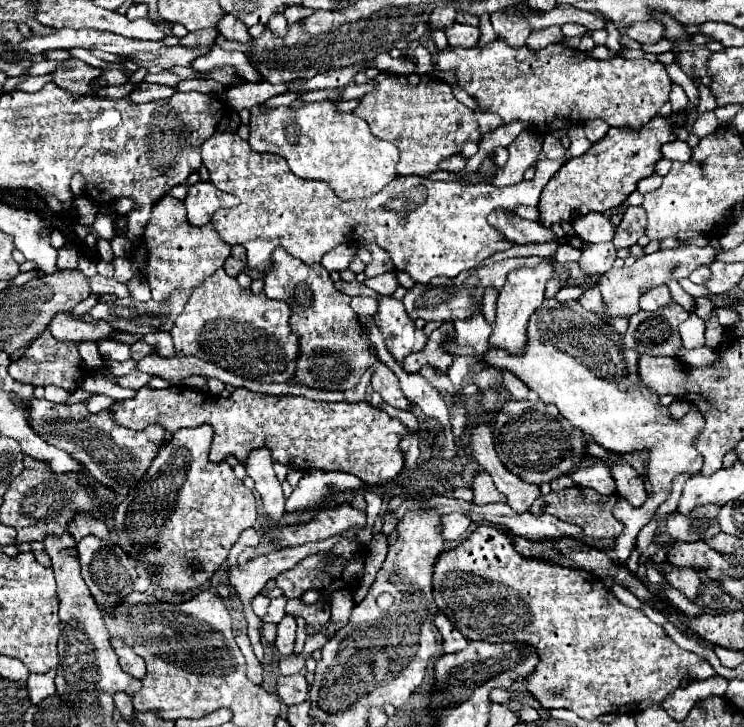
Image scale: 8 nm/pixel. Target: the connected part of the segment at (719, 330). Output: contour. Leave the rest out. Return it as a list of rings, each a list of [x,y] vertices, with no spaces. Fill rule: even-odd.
[[[713,312],[711,320],[707,322],[707,330],[705,330],[705,346],[715,350],[715,346],[719,346],[719,342],[723,340],[723,334],[725,334],[725,328],[719,324],[719,320],[717,320],[717,316]]]

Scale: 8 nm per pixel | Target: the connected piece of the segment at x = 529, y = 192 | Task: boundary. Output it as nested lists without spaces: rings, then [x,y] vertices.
[[[215,132],[203,146],[203,164],[211,174],[211,182],[221,190],[241,198],[241,204],[231,210],[217,210],[213,214],[213,226],[219,236],[233,244],[241,244],[247,250],[247,268],[265,274],[271,270],[271,254],[277,246],[285,248],[291,256],[303,260],[307,266],[321,262],[323,254],[339,244],[353,244],[359,240],[359,232],[365,234],[369,230],[375,234],[377,244],[387,250],[395,268],[399,272],[407,272],[415,282],[427,284],[433,276],[457,276],[465,268],[477,266],[481,260],[509,250],[513,242],[503,238],[503,234],[489,225],[489,212],[496,208],[515,206],[536,206],[543,186],[551,180],[551,176],[563,166],[563,160],[541,160],[535,166],[535,178],[531,182],[521,182],[517,185],[497,187],[492,184],[461,184],[461,182],[435,182],[419,176],[397,176],[391,186],[385,186],[379,194],[363,200],[341,200],[327,182],[307,180],[295,176],[287,160],[277,154],[255,154],[247,140],[241,140],[233,132]]]

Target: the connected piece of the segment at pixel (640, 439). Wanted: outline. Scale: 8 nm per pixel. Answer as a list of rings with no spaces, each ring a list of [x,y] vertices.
[[[549,298],[531,316],[527,326],[527,336],[529,336],[529,348],[523,356],[511,356],[505,350],[487,350],[483,354],[483,360],[491,362],[491,366],[511,370],[531,390],[535,390],[545,404],[555,404],[559,414],[563,414],[563,418],[567,418],[575,428],[579,428],[587,438],[591,438],[605,450],[623,454],[623,452],[649,448],[651,456],[645,468],[647,468],[647,478],[653,486],[651,498],[655,498],[657,502],[667,500],[669,484],[679,472],[697,474],[697,470],[701,470],[703,458],[695,448],[695,440],[699,436],[699,430],[703,430],[703,414],[699,414],[697,406],[691,406],[691,410],[681,420],[673,420],[669,416],[669,410],[661,406],[659,396],[649,392],[639,382],[637,378],[639,354],[635,354],[635,350],[627,350],[621,342],[621,336],[603,318],[599,318],[593,312],[585,312],[577,300],[561,304],[555,298]]]

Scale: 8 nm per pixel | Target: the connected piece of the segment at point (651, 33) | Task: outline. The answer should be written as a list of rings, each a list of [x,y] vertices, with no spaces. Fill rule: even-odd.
[[[649,20],[649,22],[637,22],[631,24],[631,28],[625,28],[627,36],[641,42],[641,44],[655,44],[663,36],[663,24]]]

